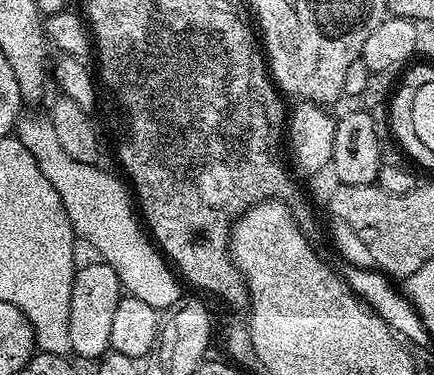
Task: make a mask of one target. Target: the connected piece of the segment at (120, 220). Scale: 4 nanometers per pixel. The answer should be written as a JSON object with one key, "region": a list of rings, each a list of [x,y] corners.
{"region":[[[23,113],[16,123],[16,136],[20,144],[32,152],[48,184],[56,188],[75,235],[98,250],[97,257],[114,269],[123,291],[131,298],[144,300],[144,304],[152,304],[152,308],[159,312],[175,306],[180,297],[179,279],[171,263],[148,237],[127,183],[121,177],[113,178],[108,171],[101,170],[101,165],[72,160],[72,156],[60,148],[56,128],[52,128],[52,120],[45,113]]]}

